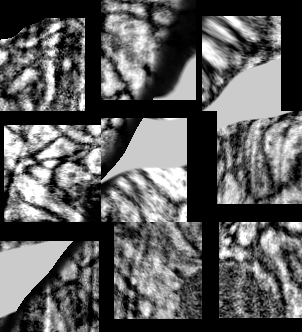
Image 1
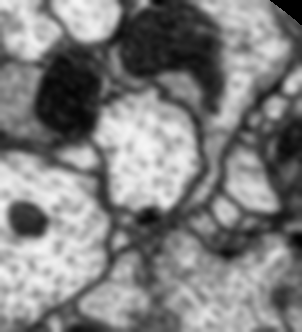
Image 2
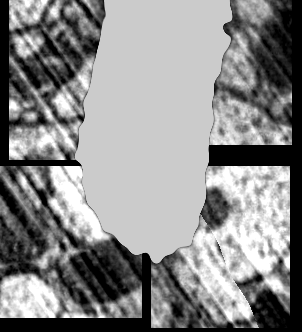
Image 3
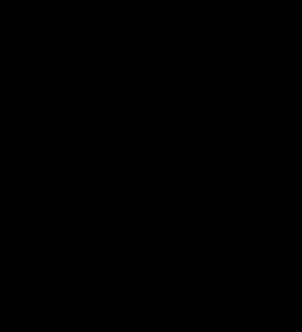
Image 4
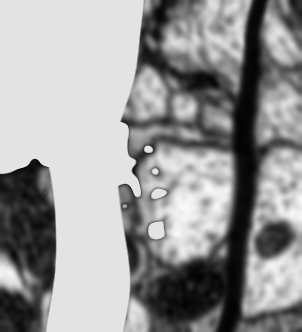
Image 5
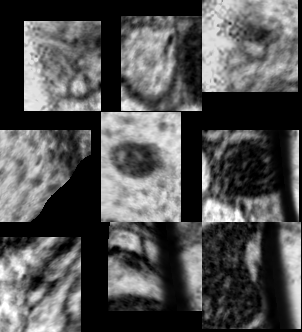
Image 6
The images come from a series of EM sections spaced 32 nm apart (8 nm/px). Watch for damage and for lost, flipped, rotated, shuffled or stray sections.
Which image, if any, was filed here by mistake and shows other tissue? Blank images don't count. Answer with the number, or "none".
1

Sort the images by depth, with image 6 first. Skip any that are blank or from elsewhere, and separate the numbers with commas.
6, 5, 2, 3

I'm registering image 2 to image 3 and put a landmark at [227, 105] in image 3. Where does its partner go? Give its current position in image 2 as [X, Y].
[82, 278]

